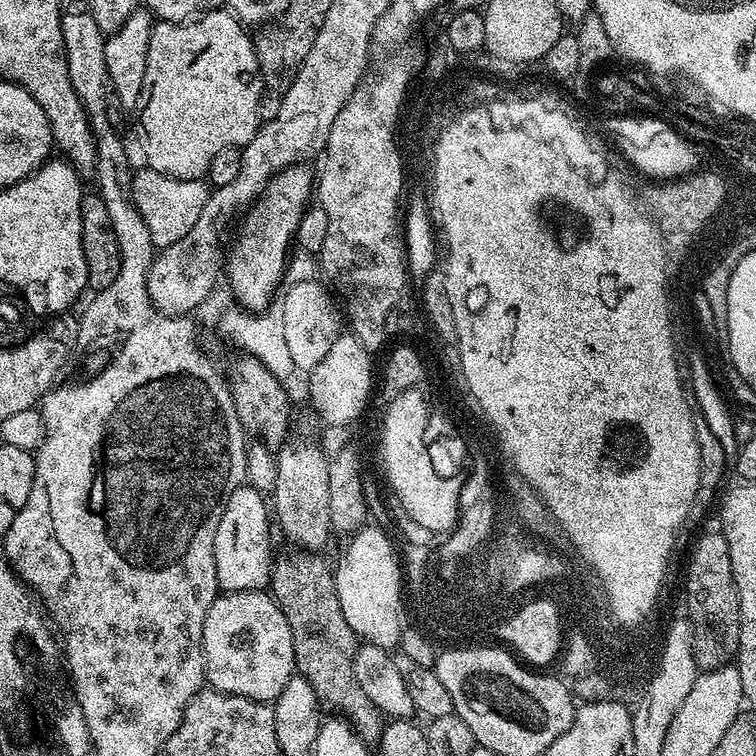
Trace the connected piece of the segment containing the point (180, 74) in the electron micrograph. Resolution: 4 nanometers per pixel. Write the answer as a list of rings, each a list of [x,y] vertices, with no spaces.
[[[208,10],[199,18],[191,22],[156,22],[152,25],[150,36],[150,50],[146,58],[146,74],[144,75],[144,90],[142,93],[142,103],[139,105],[140,112],[140,144],[144,147],[144,156],[147,167],[158,170],[167,176],[173,176],[179,180],[198,180],[208,175],[210,162],[214,162],[214,154],[218,150],[226,150],[243,146],[254,138],[258,127],[256,111],[260,108],[260,92],[262,93],[262,77],[260,67],[256,61],[256,45],[251,35],[247,36],[245,25],[231,11]]]

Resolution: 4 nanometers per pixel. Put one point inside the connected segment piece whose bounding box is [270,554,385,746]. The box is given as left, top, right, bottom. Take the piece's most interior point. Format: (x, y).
(304, 586)

